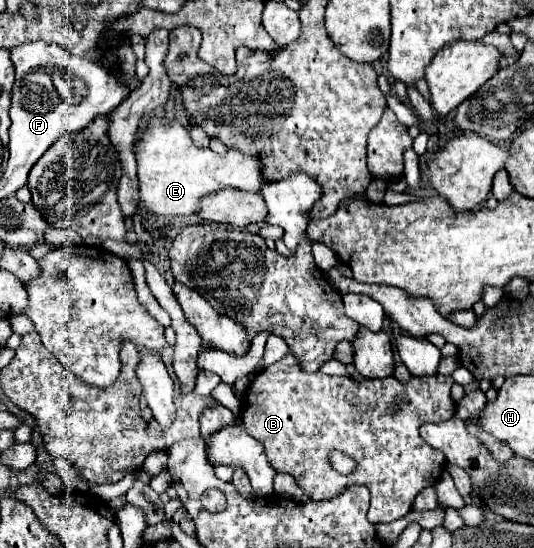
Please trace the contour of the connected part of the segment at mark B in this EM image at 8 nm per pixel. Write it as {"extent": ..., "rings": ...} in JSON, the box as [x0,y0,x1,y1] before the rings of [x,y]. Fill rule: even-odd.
{"extent":[240,351,456,525],"rings":[[[288,351],[286,357],[254,375],[250,387],[242,395],[240,419],[246,431],[264,445],[264,453],[270,465],[276,471],[290,473],[314,501],[336,497],[352,485],[364,485],[372,495],[368,519],[374,521],[374,525],[392,523],[412,509],[414,497],[424,487],[428,487],[428,479],[432,485],[440,477],[446,459],[442,457],[442,451],[422,441],[422,437],[418,435],[418,427],[424,421],[444,421],[456,413],[456,403],[450,397],[452,383],[452,377],[444,375],[412,377],[408,383],[398,383],[398,379],[394,377],[354,381],[350,377],[324,375],[322,371],[306,373],[302,365],[298,365],[294,353]],[[332,447],[342,449],[356,459],[358,467],[354,473],[350,473],[348,477],[334,477],[334,469],[328,463],[328,449]]]}

